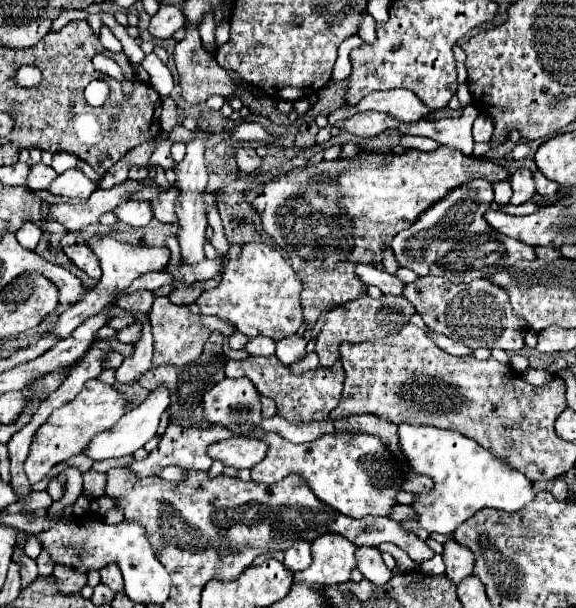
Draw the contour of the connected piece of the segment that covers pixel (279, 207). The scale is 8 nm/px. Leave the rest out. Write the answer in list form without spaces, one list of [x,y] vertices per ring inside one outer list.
[[[439,146],[433,152],[405,150],[403,154],[361,150],[351,158],[323,160],[305,168],[293,168],[291,172],[281,174],[267,184],[259,184],[257,188],[247,190],[245,198],[259,212],[263,220],[263,230],[273,236],[275,242],[289,254],[297,276],[305,282],[301,306],[307,328],[313,328],[323,310],[341,306],[367,290],[367,286],[361,284],[361,280],[357,280],[353,272],[355,262],[381,260],[381,248],[389,244],[399,230],[409,228],[417,220],[417,216],[425,208],[429,208],[429,204],[445,196],[449,188],[455,188],[457,184],[465,184],[475,178],[499,182],[507,178],[507,168],[485,158],[467,158],[463,152],[445,146]]]

